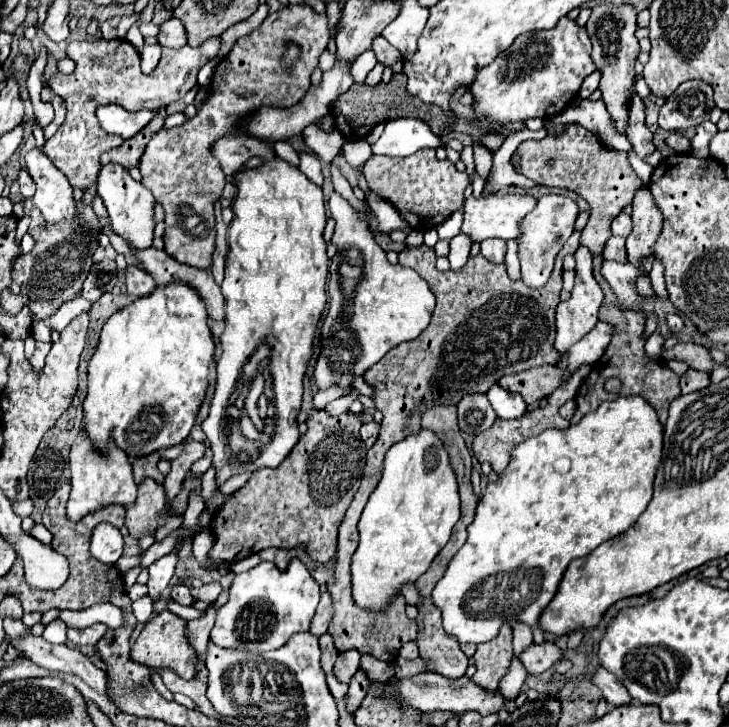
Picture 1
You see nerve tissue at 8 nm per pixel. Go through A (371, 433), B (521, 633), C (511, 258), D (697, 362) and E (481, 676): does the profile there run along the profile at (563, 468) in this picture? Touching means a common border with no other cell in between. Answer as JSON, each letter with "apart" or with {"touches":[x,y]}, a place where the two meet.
{"A":"apart","B":{"touches":[531,630]},"C":"apart","D":"apart","E":{"touches":[495,636]}}

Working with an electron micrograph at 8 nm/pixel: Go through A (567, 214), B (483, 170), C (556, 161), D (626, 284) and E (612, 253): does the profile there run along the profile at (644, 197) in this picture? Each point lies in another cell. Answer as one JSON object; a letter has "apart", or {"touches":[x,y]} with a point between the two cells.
{"A":"apart","B":"apart","C":{"touches":[634,193]},"D":{"touches":[640,260]},"E":{"touches":[626,250]}}

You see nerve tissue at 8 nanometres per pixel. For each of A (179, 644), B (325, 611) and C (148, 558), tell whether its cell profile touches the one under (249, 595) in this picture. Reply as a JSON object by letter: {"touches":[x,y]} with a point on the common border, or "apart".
{"A":"apart","B":{"touches":[314,612]},"C":"apart"}

